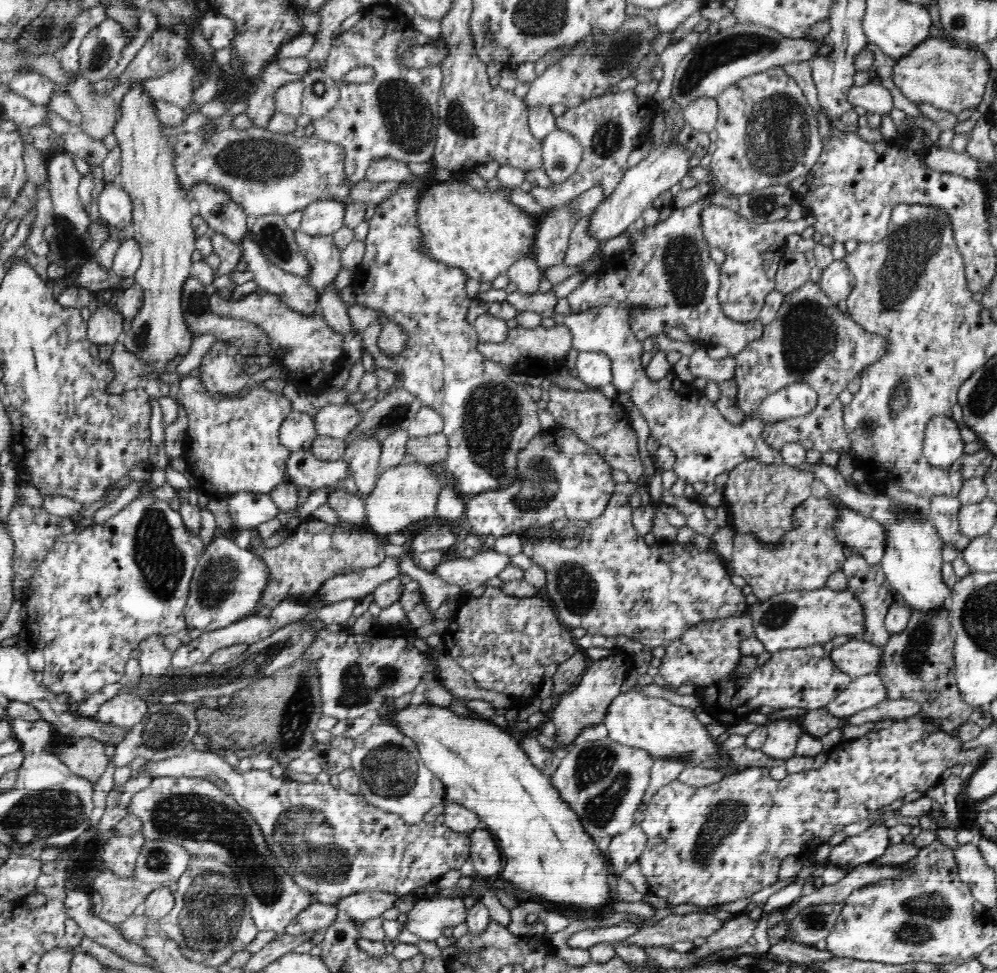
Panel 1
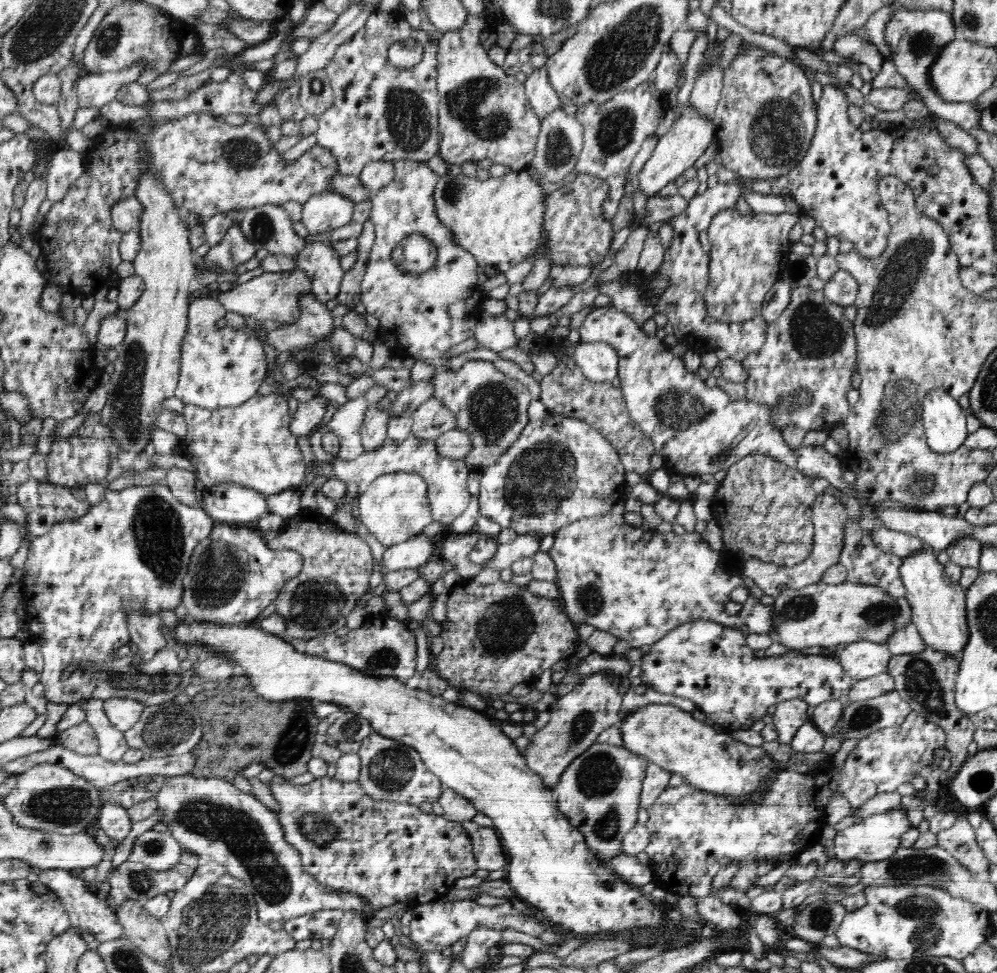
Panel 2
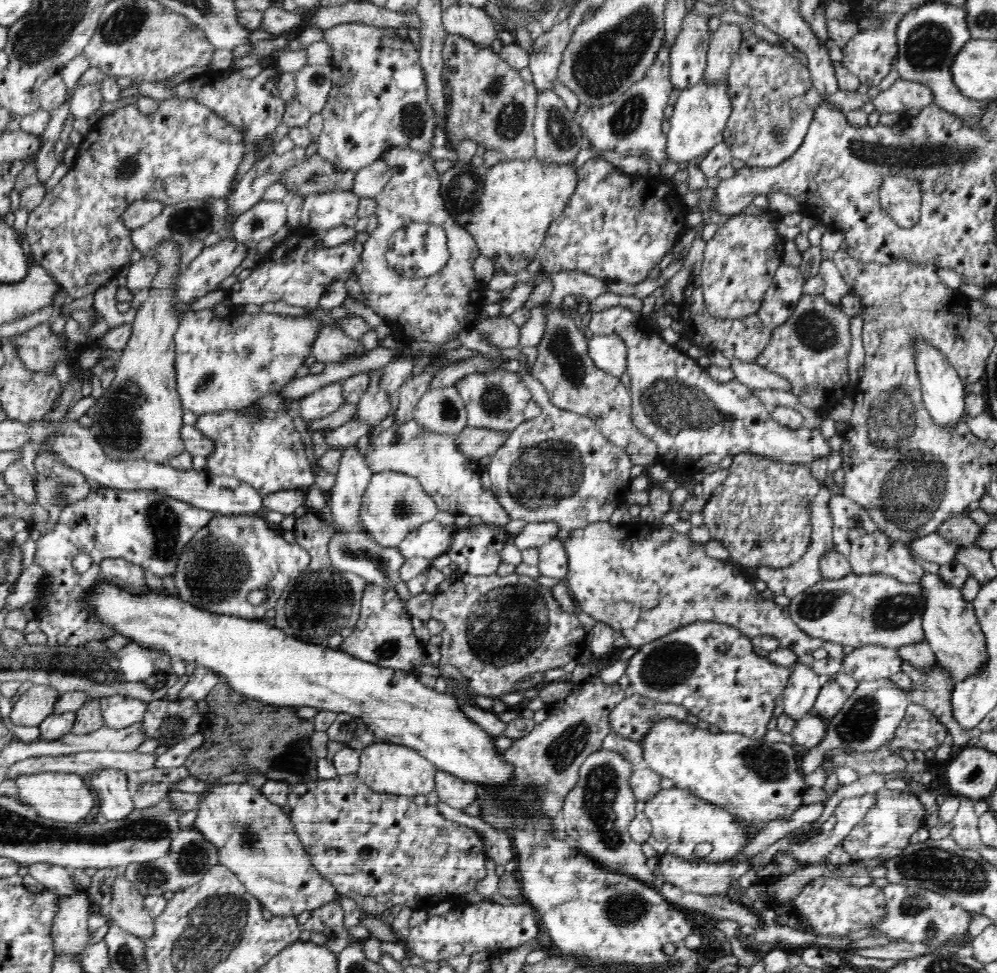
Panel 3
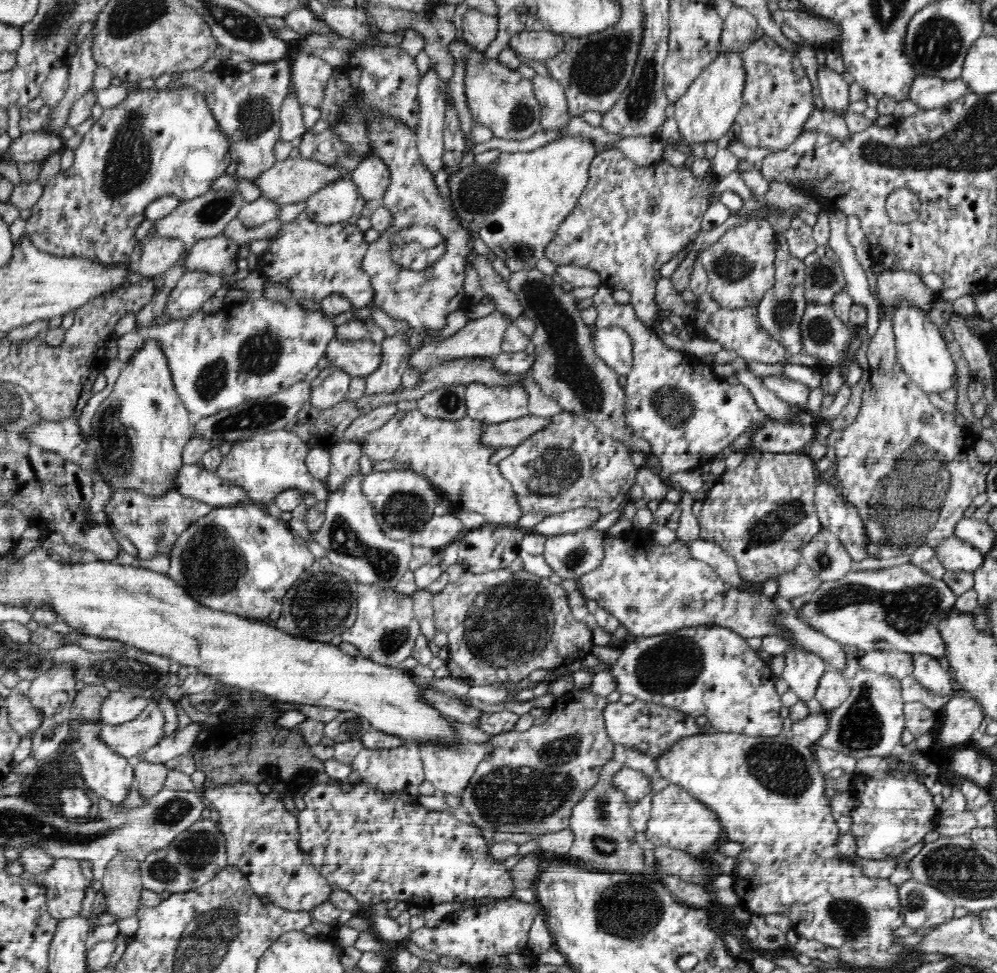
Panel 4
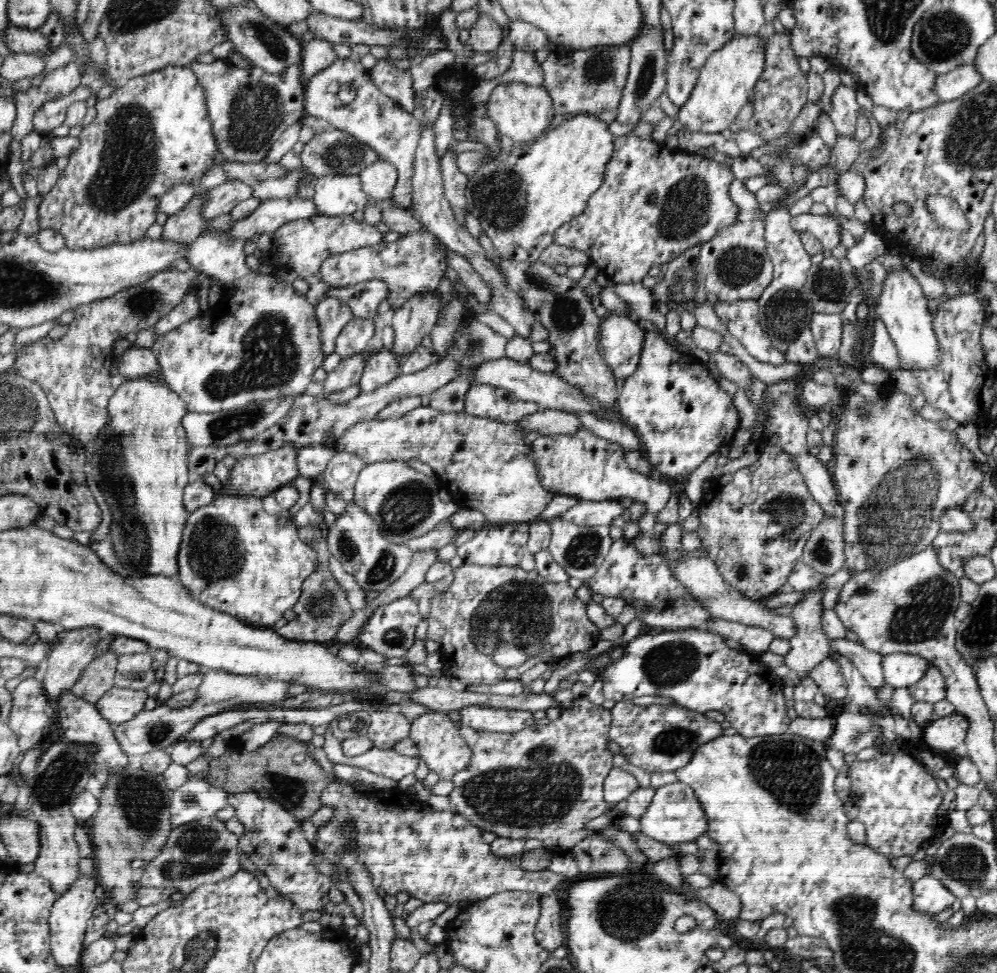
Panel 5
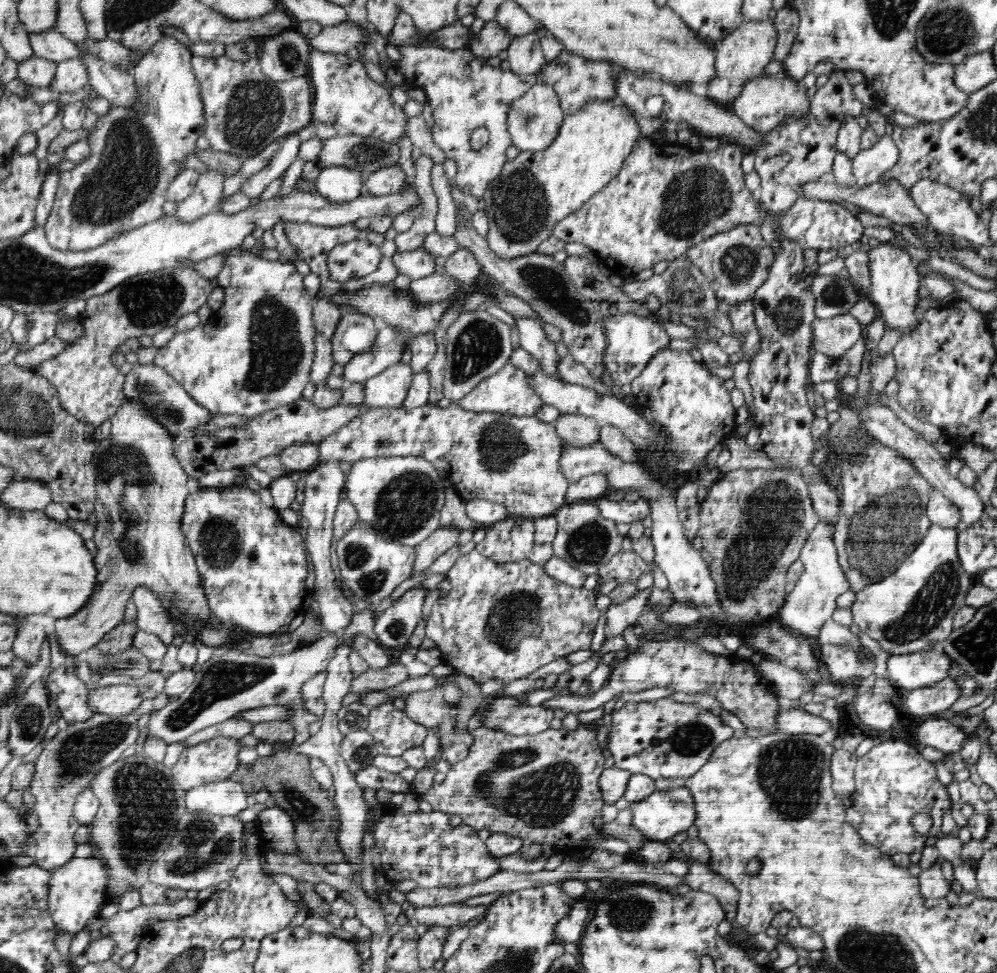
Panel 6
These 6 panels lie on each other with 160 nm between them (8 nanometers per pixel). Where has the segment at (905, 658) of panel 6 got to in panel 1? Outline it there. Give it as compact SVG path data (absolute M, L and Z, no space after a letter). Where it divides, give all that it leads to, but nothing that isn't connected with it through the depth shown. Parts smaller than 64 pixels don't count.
M860 638L844 639L836 642L829 655L842 673L856 678L877 672L876 668L882 662L883 648Z

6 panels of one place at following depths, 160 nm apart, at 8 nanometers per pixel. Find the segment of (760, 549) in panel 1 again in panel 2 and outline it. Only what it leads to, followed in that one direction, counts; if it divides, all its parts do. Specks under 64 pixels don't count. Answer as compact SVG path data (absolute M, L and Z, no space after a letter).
M822 492L822 494L817 495L812 506L815 534L810 556L806 560L802 560L800 564L792 567L770 565L754 556L747 557L744 558L744 576L751 578L754 584L764 591L764 595L774 598L780 596L784 590L801 590L806 586L820 583L826 570L839 562L844 547L844 524L846 524L847 519L848 513L846 513L844 504L840 503L834 496Z

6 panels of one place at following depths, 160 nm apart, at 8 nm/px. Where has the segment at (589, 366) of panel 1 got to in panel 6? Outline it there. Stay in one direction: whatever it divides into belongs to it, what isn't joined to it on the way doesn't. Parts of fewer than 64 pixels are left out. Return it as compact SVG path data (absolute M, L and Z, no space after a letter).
M629 312L608 315L605 318L603 329L607 341L607 348L603 356L605 379L616 389L623 384L631 383L637 376L640 376L656 351L669 348L671 342L670 334L659 322Z

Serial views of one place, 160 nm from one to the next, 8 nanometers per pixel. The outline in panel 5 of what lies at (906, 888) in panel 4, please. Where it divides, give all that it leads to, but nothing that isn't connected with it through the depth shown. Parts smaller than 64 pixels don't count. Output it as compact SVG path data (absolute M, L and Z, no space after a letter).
M929 874L913 881L913 908L925 914L940 914L951 908L955 896L941 883Z

